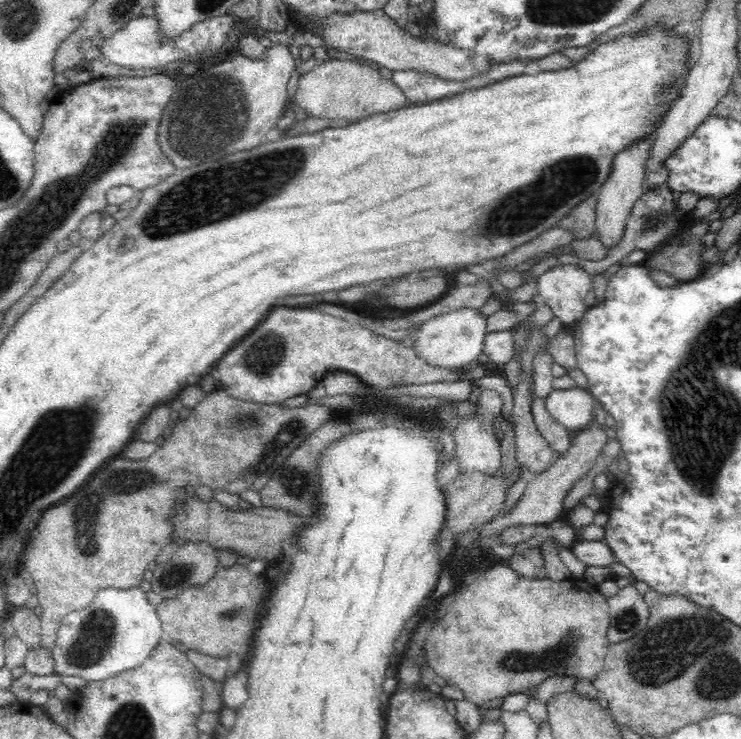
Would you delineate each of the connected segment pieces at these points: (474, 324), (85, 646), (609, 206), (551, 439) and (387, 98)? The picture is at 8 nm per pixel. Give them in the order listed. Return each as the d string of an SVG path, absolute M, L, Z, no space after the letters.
M460 308L438 314L420 326L415 334L414 351L418 357L440 366L440 369L453 370L474 365L483 352L486 320L488 318L481 315L479 308Z
M140 588L100 589L92 604L68 612L61 618L53 641L54 672L87 681L106 680L141 665L164 638L158 613Z
M654 134L648 135L642 142L620 151L614 158L611 174L604 181L597 193L597 206L595 210L595 230L598 240L606 253L610 253L619 246L620 240L624 238L624 227L628 217L631 215L635 202L644 194L646 170L650 160L650 148L654 142Z
M538 397L531 398L530 410L535 427L540 436L543 436L552 450L562 456L570 447L570 436L565 426L558 424L547 411L546 403Z
M329 59L321 65L316 64L309 72L300 75L298 86L293 101L307 112L308 116L316 118L344 118L352 122L372 116L380 112L390 112L392 110L412 106L404 93L398 88L392 80L384 79L378 70L354 63L352 61L340 61L338 59Z

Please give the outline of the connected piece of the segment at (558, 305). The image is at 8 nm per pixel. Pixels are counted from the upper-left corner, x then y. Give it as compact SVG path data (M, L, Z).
M578 265L554 266L538 277L536 290L554 313L554 317L571 326L587 312L584 300L593 287L593 277Z

